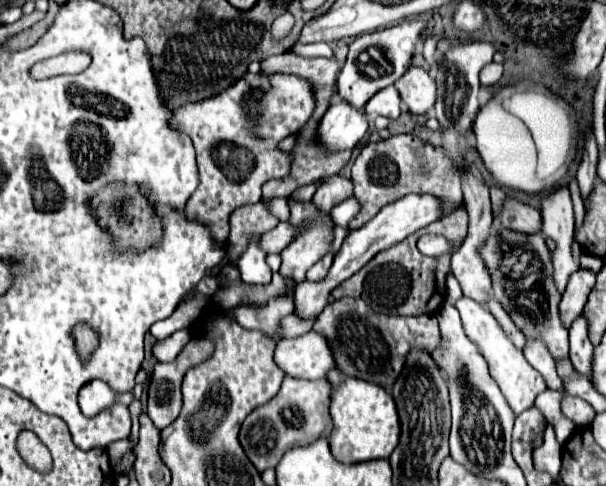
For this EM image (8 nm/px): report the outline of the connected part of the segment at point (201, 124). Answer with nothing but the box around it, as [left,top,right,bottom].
[169,73,315,243]

